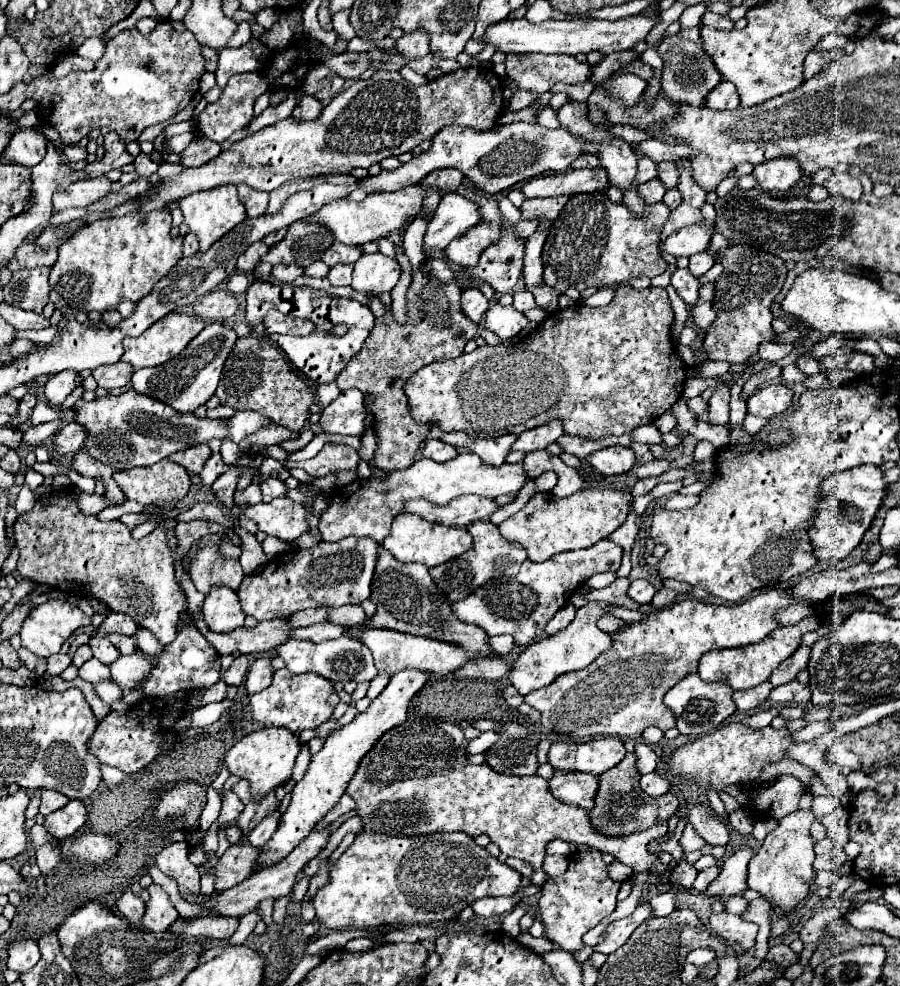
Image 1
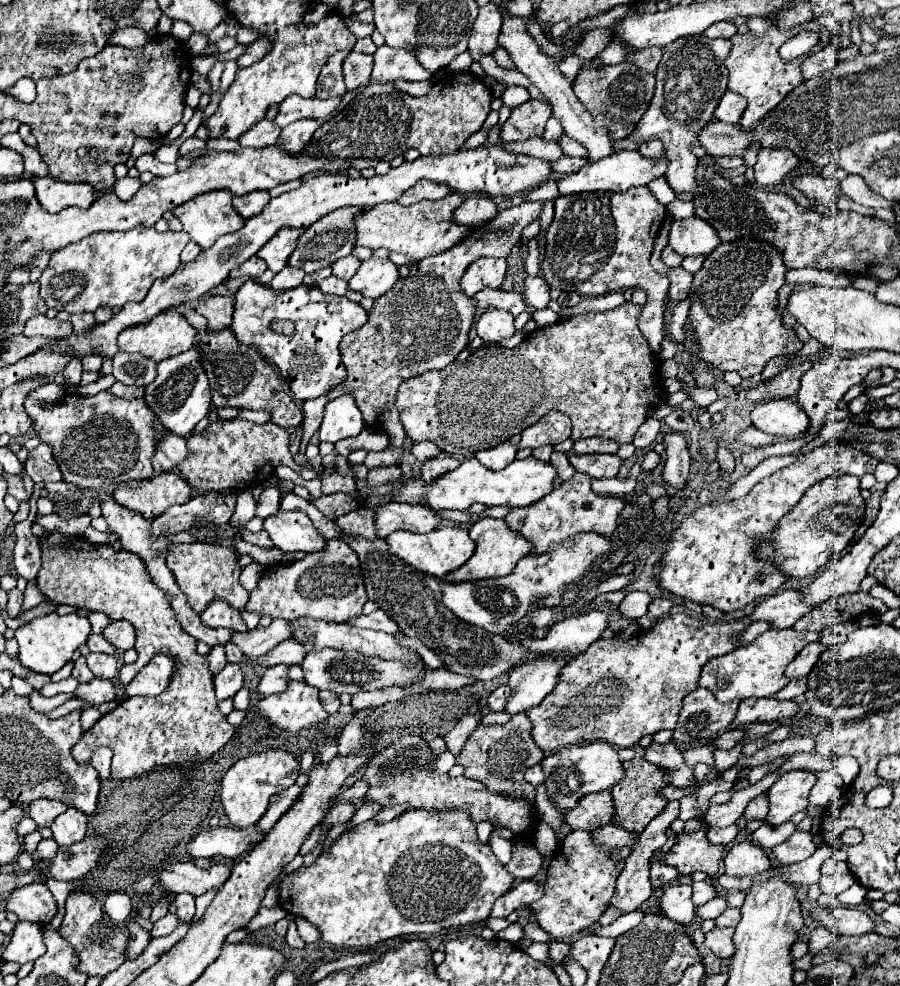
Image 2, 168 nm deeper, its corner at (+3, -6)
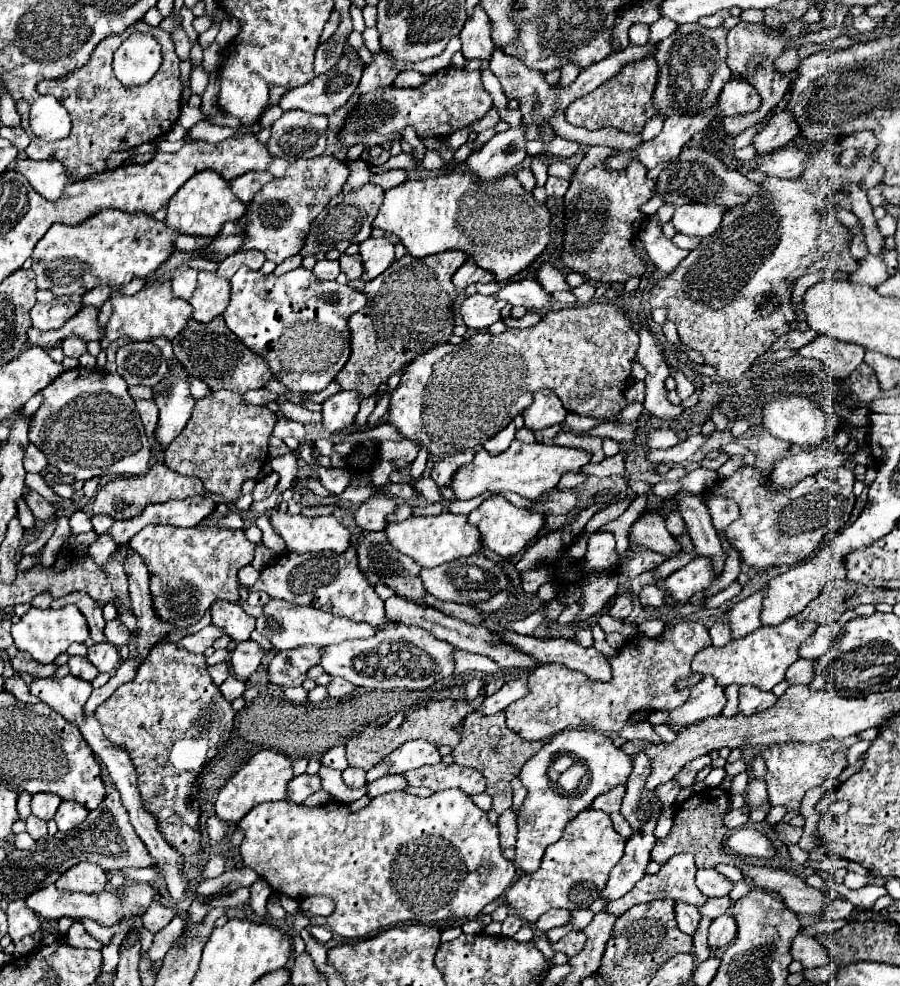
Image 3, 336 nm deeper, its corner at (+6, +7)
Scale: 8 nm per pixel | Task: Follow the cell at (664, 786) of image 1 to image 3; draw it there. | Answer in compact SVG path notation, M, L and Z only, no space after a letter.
M704 755L704 757L698 757L698 759L692 759L678 775L676 775L676 779L678 779L678 783L682 783L682 787L688 787L688 785L692 785L694 783L694 779L696 779L696 773L700 771L700 769L704 769L706 765L710 765L712 763L712 759L710 759L710 755Z

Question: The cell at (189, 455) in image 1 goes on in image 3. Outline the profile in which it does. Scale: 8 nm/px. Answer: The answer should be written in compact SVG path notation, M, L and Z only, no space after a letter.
M136 401L136 409L138 409L142 423L146 427L148 441L154 445L154 427L158 423L158 407L154 401Z

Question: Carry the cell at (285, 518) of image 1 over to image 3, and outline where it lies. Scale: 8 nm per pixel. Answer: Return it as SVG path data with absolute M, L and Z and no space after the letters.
M270 511L274 529L284 539L288 551L310 553L310 551L334 551L344 553L350 547L350 531L338 523L334 515L326 517L302 517Z

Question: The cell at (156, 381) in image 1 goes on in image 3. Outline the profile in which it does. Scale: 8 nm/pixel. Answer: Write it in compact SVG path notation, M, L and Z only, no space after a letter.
M182 365L170 369L168 379L158 383L158 387L154 387L154 401L160 409L160 419L154 431L154 439L160 451L164 451L178 437L178 433L182 433L192 415L194 397L190 395L188 387L190 383L184 377Z

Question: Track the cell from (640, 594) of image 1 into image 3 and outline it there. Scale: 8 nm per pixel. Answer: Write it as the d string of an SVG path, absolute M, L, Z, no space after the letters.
M620 595L620 597L616 597L616 599L614 599L612 607L608 609L608 615L610 615L610 617L614 617L614 619L624 621L624 619L630 615L630 611L632 611L630 595Z

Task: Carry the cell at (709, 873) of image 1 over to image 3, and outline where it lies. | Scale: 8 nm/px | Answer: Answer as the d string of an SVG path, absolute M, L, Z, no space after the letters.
M700 869L696 873L696 885L706 897L724 897L732 891L732 881L720 875L716 869Z

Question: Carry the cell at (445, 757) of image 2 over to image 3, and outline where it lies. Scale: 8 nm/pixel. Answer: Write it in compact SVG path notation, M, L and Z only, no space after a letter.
M408 741L388 755L388 775L412 771L422 765L432 765L438 761L440 753L436 745L426 741Z

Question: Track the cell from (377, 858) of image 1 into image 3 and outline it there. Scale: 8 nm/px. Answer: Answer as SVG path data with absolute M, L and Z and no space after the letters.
M446 789L440 793L430 795L428 799L410 795L410 793L386 793L380 797L374 797L364 809L360 811L350 811L350 807L346 803L340 801L328 801L324 805L318 807L306 807L306 805L298 805L292 801L274 801L274 803L260 803L258 807L254 807L254 811L250 811L242 823L238 823L240 829L244 829L244 841L240 845L240 855L246 867L254 869L264 881L270 883L270 887L278 893L290 895L294 899L304 899L310 895L328 895L334 903L336 903L336 911L328 917L328 929L348 937L348 939L360 939L366 935L376 935L382 927L392 927L396 923L406 923L406 921L418 921L424 925L442 921L442 919L450 919L450 917L476 917L488 903L492 903L494 899L498 899L500 895L506 893L506 889L512 885L514 875L516 875L516 867L512 861L504 859L502 851L500 851L500 839L498 839L498 827L494 823L488 821L486 811L482 811L480 807L476 807L472 803L472 799L458 789Z

